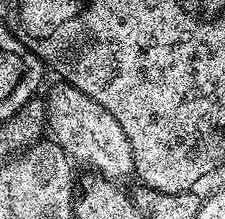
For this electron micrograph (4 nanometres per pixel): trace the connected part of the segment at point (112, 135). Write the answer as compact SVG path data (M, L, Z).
M56 83L49 89L48 132L57 146L69 156L70 161L78 166L86 165L86 170L96 176L106 177L108 181L125 183L128 177L134 176L135 159L131 155L131 143L127 143L127 135L123 135L123 127L115 123L115 115L111 111L103 111L95 99L83 95L73 85Z

